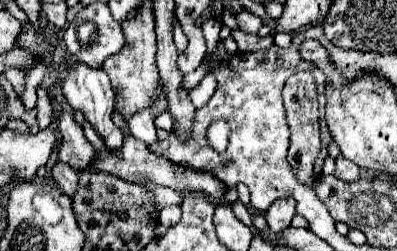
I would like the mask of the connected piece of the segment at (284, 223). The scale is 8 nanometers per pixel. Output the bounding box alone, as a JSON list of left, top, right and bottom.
[265,198,295,232]

